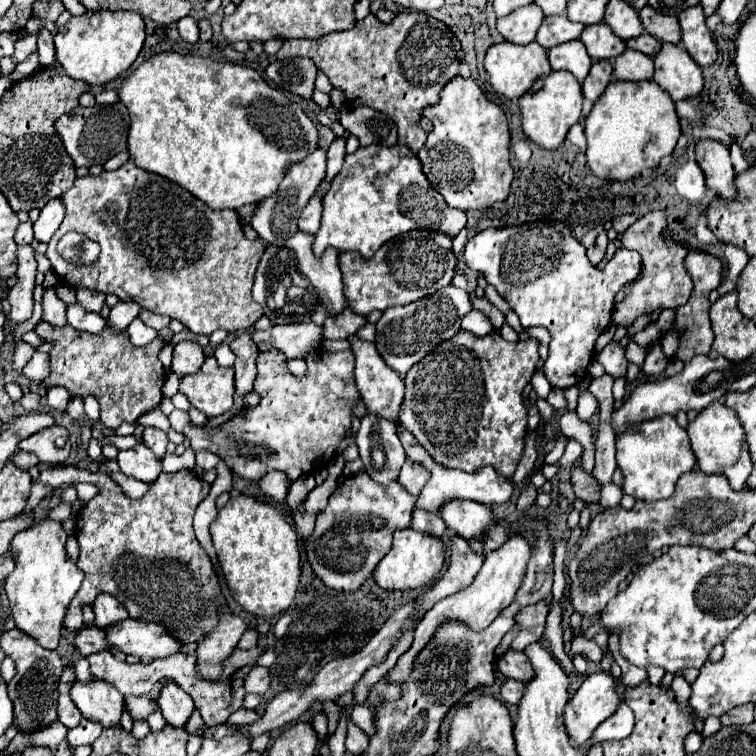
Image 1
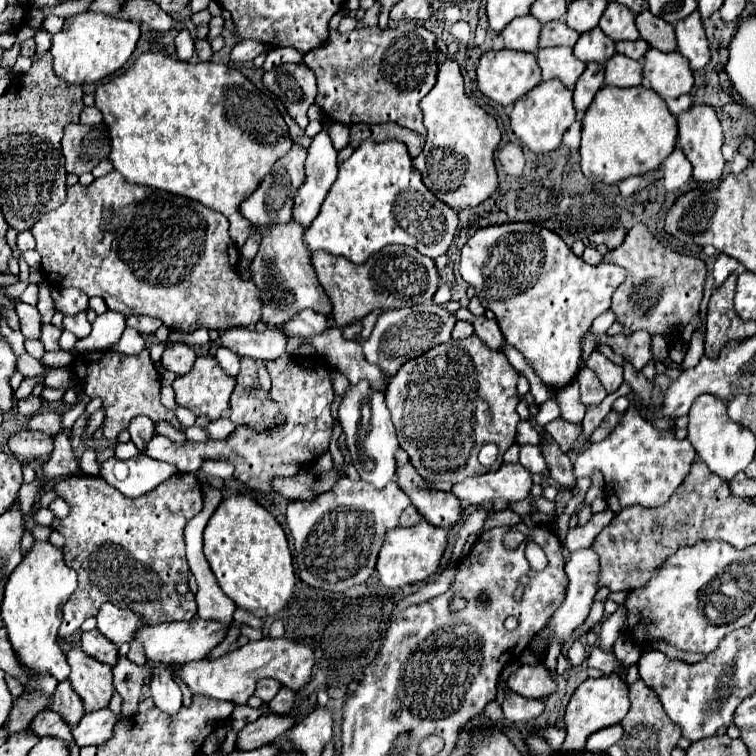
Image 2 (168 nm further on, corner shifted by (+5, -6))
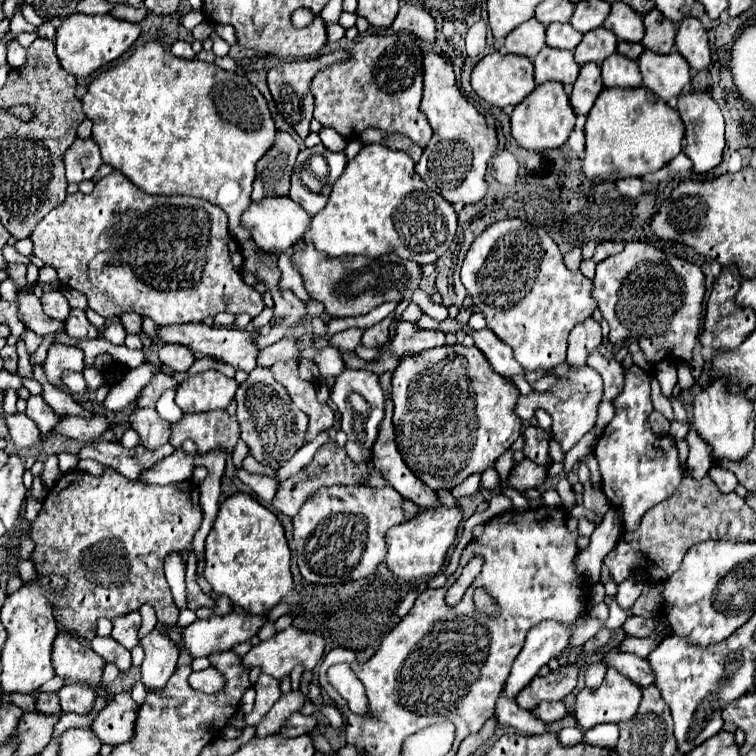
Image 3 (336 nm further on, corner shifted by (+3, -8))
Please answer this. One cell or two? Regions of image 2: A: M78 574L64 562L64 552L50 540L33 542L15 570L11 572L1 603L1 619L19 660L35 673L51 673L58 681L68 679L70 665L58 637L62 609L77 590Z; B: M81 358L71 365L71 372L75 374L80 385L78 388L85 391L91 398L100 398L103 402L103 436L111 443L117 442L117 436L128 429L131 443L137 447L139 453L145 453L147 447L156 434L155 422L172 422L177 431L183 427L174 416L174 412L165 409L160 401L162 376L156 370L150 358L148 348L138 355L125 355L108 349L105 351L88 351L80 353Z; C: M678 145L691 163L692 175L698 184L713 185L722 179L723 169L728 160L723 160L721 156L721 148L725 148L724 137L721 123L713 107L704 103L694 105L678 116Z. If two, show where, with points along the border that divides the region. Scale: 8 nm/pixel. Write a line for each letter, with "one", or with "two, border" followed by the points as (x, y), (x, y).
A: one
B: two, border (154, 422), (146, 415), (139, 415), (130, 422), (128, 428)
C: one

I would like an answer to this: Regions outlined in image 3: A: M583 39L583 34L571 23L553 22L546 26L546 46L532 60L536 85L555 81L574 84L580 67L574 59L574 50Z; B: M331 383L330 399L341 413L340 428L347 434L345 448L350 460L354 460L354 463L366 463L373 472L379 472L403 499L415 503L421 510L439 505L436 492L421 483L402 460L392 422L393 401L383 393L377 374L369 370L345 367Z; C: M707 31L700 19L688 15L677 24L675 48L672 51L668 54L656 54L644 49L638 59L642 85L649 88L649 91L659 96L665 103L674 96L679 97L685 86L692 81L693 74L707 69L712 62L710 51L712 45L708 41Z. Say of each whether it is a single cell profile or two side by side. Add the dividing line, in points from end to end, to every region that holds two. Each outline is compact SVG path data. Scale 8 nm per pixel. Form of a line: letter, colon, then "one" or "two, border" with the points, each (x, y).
A: two, border (546, 46), (571, 49), (573, 51)
B: two, border (387, 396), (384, 399), (383, 418), (380, 421), (379, 430), (371, 446), (371, 467)
C: two, border (675, 48), (688, 63), (693, 73)

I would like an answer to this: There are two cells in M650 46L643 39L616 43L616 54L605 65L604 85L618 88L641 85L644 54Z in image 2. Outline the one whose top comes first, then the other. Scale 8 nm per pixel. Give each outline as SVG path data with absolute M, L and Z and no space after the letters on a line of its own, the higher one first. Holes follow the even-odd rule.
M643 39L635 41L620 41L616 43L616 53L624 54L633 60L643 61L644 54L649 50L650 46Z
M616 53L604 63L604 85L618 88L641 85L641 80L644 77L642 63L643 61L633 60L624 54Z

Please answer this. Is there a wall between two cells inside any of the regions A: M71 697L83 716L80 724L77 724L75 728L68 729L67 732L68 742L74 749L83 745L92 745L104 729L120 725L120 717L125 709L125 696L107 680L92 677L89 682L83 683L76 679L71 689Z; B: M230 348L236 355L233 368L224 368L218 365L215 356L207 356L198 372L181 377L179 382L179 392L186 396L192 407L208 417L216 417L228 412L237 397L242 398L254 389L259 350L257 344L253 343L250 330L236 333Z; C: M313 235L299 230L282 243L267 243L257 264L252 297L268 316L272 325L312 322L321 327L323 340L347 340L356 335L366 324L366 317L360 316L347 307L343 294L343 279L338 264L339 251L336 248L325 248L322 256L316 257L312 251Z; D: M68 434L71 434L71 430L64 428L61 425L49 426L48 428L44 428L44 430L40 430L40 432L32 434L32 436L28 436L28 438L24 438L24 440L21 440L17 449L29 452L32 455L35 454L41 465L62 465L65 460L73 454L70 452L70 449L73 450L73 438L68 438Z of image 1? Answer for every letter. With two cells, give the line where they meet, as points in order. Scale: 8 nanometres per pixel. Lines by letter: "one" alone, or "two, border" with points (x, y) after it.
A: two, border (83, 717), (94, 719), (105, 728)
B: two, border (233, 368), (234, 393), (237, 396)
C: two, border (346, 307), (338, 313), (330, 314), (323, 321), (321, 327)
D: one

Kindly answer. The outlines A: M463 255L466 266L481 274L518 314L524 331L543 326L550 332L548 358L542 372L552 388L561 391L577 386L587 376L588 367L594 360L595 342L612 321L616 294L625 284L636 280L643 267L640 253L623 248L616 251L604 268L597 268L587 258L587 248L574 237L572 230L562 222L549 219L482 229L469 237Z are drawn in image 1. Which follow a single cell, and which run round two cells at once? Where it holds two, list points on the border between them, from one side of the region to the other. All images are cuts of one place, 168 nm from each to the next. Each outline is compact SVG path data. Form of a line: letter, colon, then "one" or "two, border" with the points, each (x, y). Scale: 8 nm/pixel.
A: one

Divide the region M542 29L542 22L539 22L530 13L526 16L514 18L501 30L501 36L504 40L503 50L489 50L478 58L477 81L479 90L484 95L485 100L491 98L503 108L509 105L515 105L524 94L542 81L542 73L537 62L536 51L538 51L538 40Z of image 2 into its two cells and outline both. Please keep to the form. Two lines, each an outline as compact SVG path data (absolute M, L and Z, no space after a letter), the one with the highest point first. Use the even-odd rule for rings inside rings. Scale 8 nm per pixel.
M530 13L514 18L500 33L505 42L504 48L522 52L538 51L541 29L542 22Z
M507 48L495 51L489 50L478 58L477 81L479 90L484 95L485 100L491 98L503 108L509 105L515 105L524 94L542 81L542 73L537 62L535 52L513 51Z

